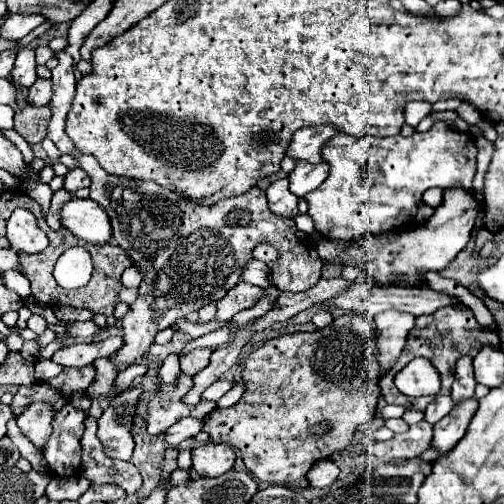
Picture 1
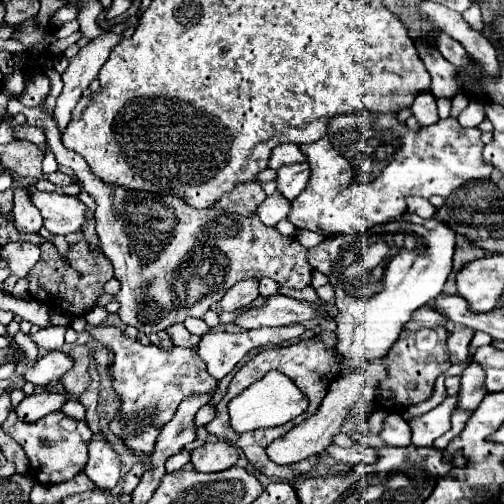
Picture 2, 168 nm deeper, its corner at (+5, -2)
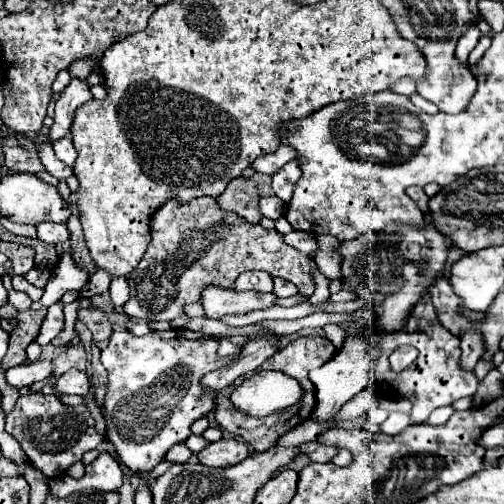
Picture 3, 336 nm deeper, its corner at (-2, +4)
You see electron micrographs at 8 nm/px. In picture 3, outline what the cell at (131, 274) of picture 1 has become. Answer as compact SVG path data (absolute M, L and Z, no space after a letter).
M117 278L111 282L111 300L115 306L123 306L127 300L129 300L129 284L125 278Z

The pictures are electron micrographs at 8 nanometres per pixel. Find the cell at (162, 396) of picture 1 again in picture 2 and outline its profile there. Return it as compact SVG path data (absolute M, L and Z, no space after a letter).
M100 326L92 330L92 336L106 344L114 354L110 374L114 376L114 390L122 398L122 408L110 422L110 430L120 436L128 444L128 448L134 448L134 452L152 452L160 428L174 416L182 400L198 394L212 396L216 392L218 382L208 376L206 364L200 360L196 350L174 348L172 352L164 352L152 344L142 346L138 340L124 338L120 328Z

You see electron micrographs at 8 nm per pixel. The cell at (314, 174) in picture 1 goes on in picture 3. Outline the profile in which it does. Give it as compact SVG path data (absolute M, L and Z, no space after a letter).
M293 160L287 162L283 168L279 168L273 174L273 182L271 182L271 188L273 188L275 196L281 198L283 202L289 202L291 200L291 194L293 194L293 186L299 180L299 176L301 176L299 164L295 164Z

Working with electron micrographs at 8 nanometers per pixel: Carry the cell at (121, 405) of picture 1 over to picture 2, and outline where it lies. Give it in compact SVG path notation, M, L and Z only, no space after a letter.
M92 438L88 442L88 464L86 476L100 488L112 490L120 480L120 454L104 438Z

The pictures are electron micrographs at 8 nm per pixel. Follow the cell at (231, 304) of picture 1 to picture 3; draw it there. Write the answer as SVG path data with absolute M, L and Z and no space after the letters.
M243 272L233 284L235 290L257 290L257 292L273 292L273 278L267 272Z

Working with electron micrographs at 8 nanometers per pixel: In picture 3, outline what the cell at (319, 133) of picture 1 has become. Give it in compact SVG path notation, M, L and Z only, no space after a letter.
M279 146L275 152L269 152L269 154L263 154L263 156L259 156L253 164L251 164L251 168L255 170L255 172L259 172L259 174L275 174L275 170L279 170L281 166L285 166L289 160L293 160L295 158L295 150L291 150L291 148L287 148L287 146Z

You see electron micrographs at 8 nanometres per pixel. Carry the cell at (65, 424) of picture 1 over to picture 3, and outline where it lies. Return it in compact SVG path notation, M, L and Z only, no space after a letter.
M41 392L27 394L17 400L15 408L5 416L5 430L21 444L29 462L47 478L63 476L87 450L93 450L103 442L87 406L65 406L55 396L45 396Z

